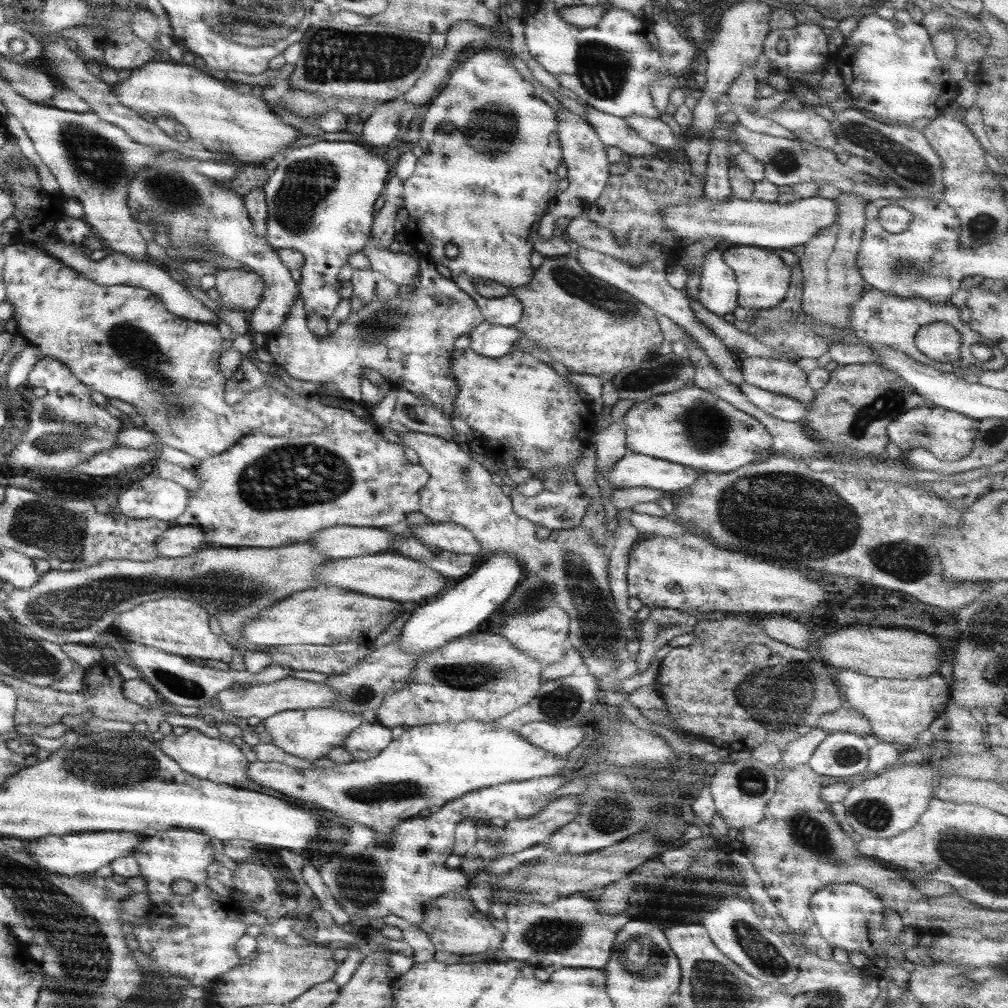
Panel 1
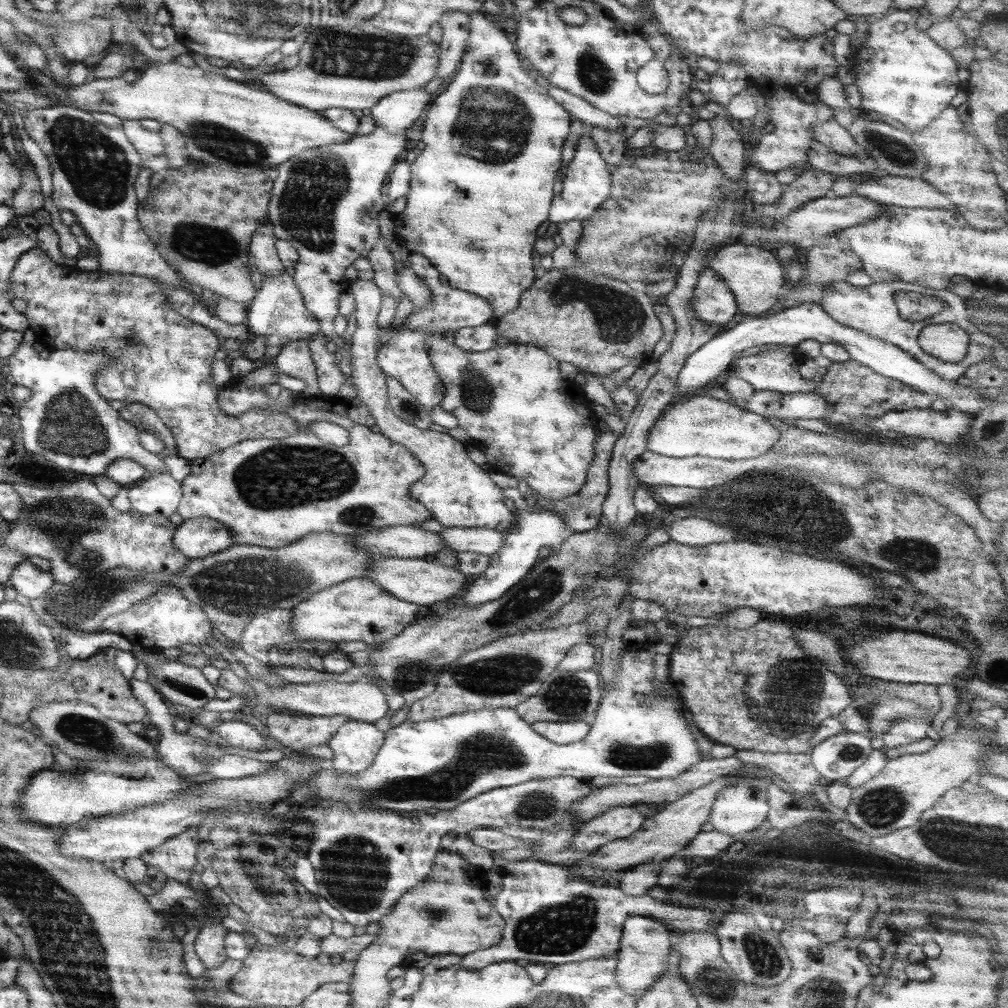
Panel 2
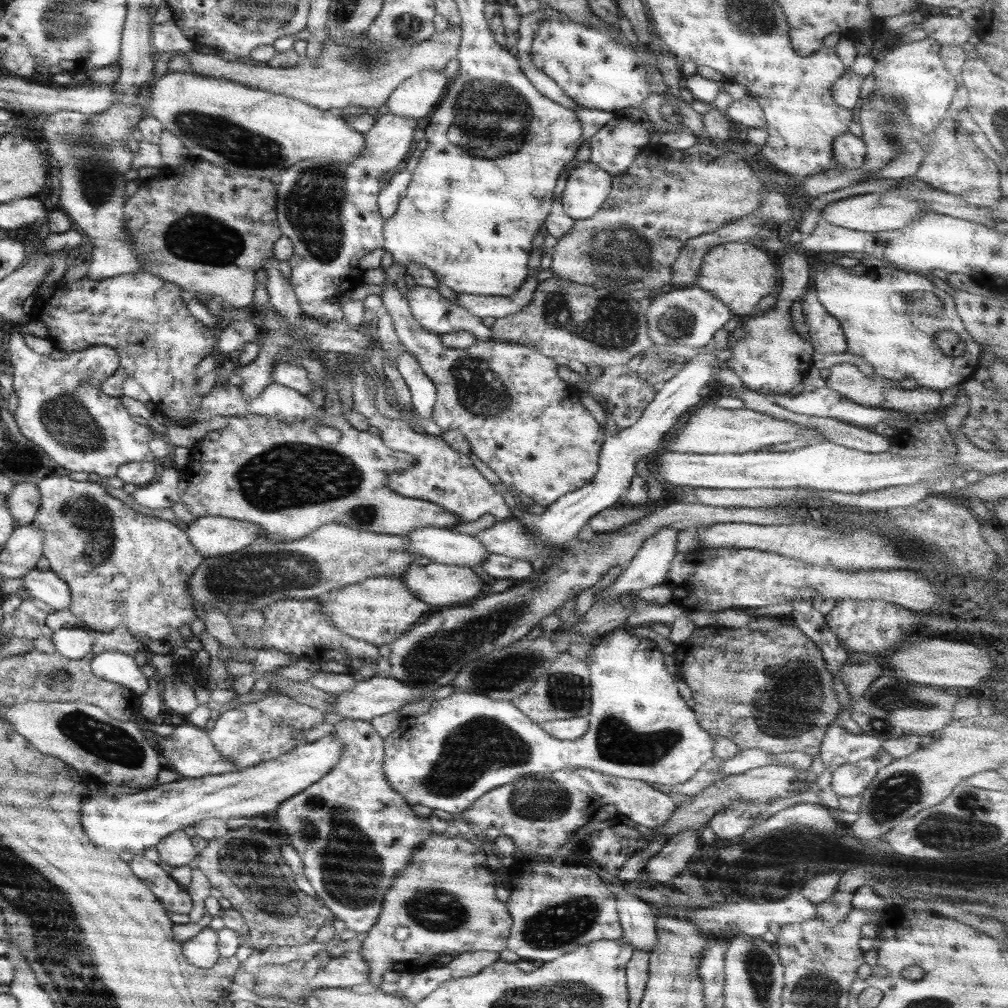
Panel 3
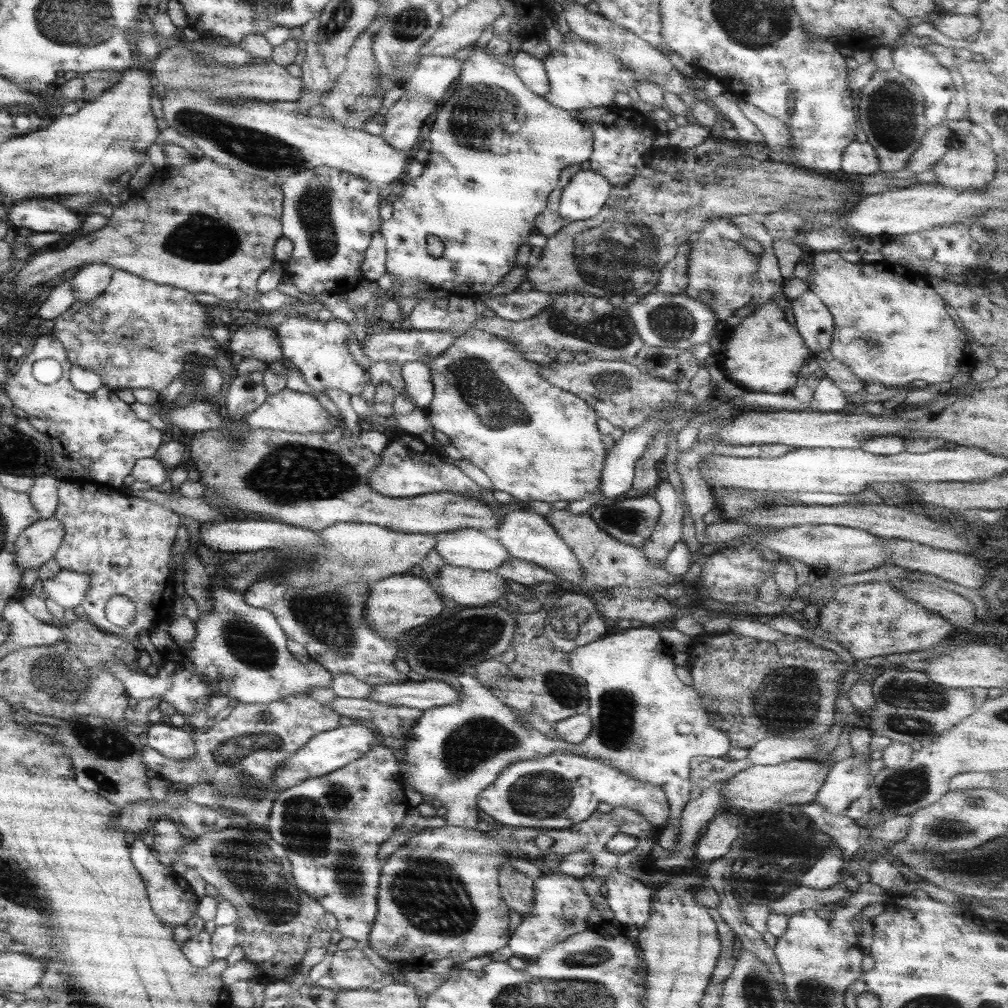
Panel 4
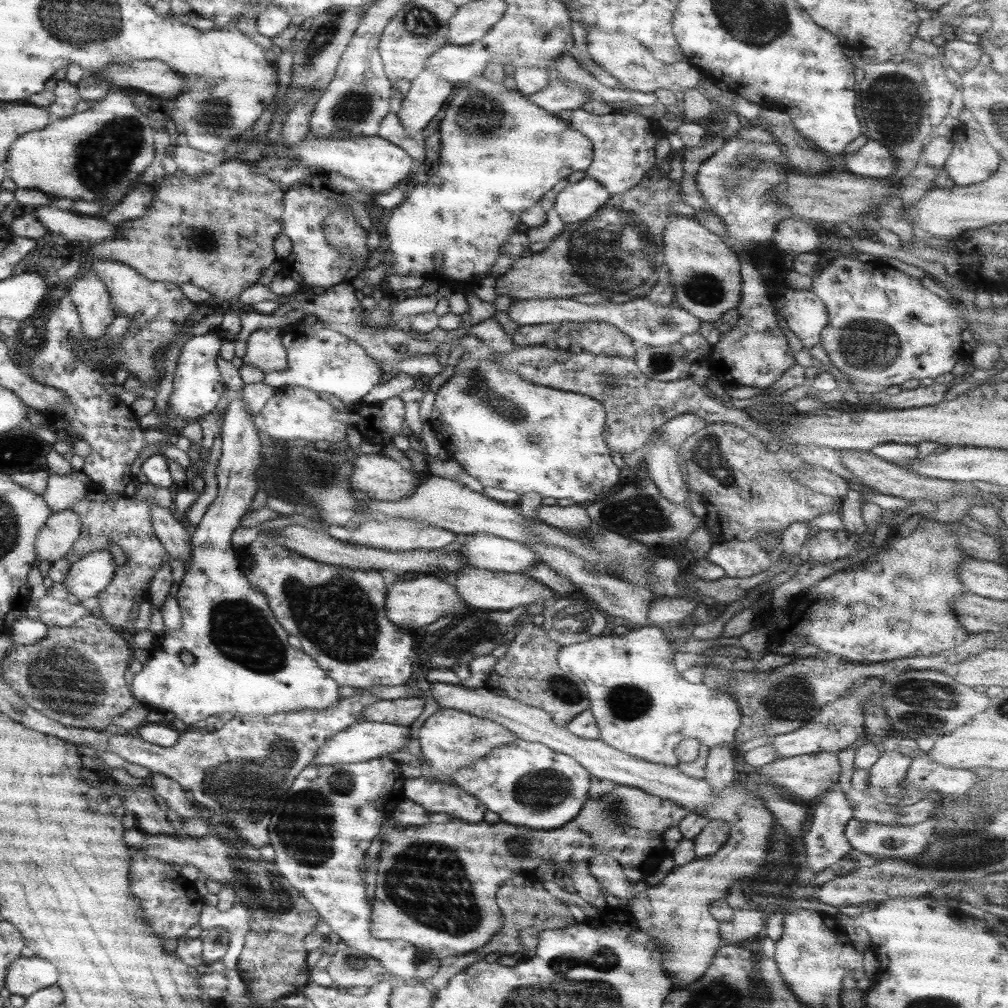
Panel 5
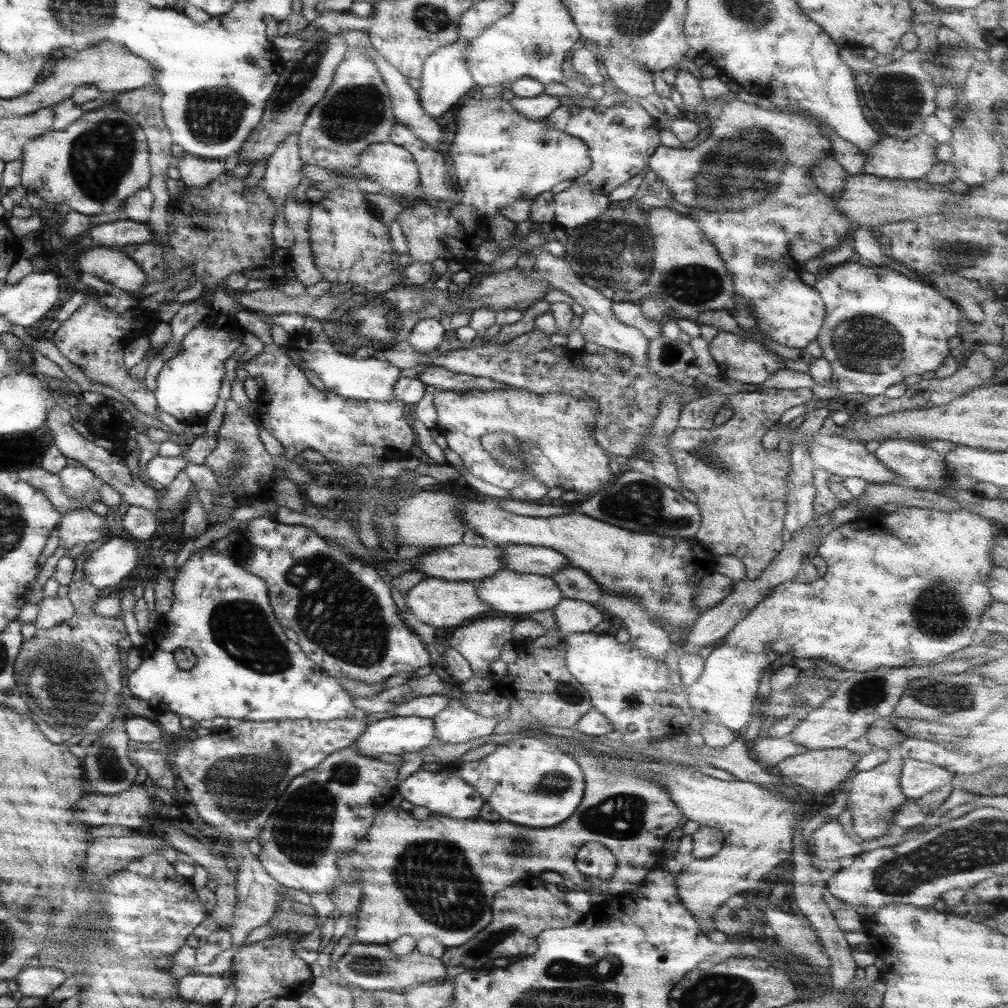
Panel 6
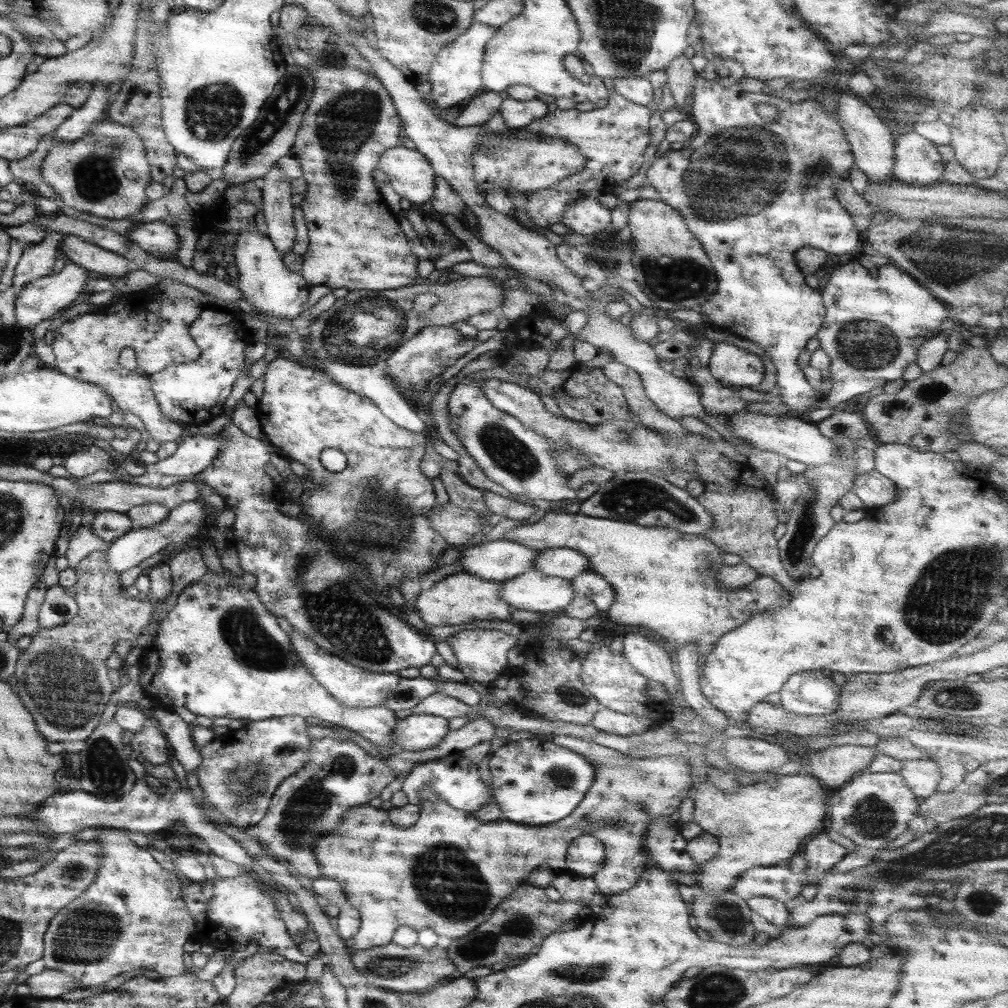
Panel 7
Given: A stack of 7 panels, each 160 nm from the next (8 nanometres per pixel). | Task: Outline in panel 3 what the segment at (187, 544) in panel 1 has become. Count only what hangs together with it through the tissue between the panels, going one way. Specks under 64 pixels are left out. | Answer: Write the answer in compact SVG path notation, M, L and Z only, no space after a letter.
M219 516L197 517L185 531L190 546L203 558L219 557L247 545L262 543L261 530L251 523Z

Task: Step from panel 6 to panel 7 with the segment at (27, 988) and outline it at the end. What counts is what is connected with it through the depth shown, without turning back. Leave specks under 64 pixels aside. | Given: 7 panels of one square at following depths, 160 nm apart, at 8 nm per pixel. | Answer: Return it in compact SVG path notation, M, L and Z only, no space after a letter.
M43 969L41 973L29 975L24 982L29 987L30 995L38 1000L58 999L57 996L67 994L80 988L71 976L57 970Z

